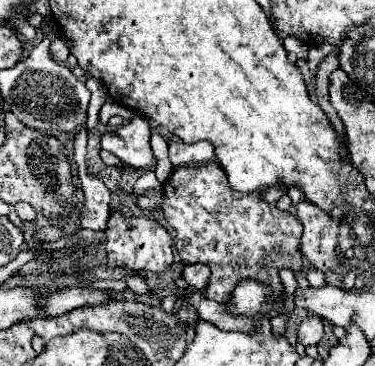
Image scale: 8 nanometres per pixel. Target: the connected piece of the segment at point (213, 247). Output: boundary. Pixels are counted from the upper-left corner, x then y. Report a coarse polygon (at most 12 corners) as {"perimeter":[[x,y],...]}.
{"perimeter":[[220,166],[176,168],[162,212],[208,298],[242,278],[280,292],[302,264],[300,220]]}

